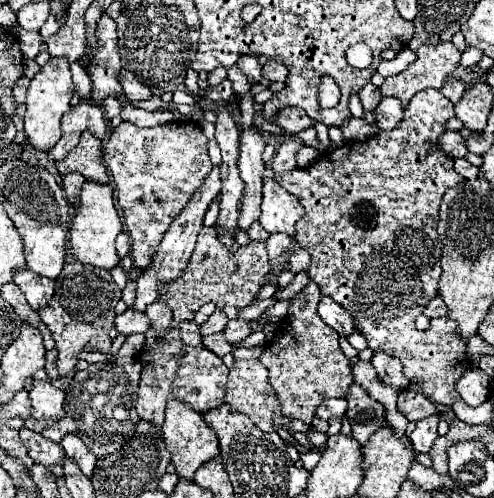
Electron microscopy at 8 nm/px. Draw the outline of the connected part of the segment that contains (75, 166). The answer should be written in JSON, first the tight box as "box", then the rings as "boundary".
{"box":[56,131,110,183],"boundary":[[[84,131],[80,135],[80,143],[60,161],[56,163],[60,175],[64,173],[80,173],[90,181],[108,183],[110,177],[102,163],[102,141],[96,139],[92,133]]]}

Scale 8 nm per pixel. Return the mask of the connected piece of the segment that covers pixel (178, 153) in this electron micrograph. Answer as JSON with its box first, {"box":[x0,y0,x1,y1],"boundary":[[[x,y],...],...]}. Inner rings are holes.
{"box":[104,121,212,269],"boundary":[[[122,121],[112,131],[106,143],[104,163],[112,173],[118,205],[124,211],[136,269],[150,265],[150,257],[156,253],[170,223],[182,213],[196,189],[200,189],[206,173],[212,171],[206,145],[208,139],[194,121],[172,121],[148,129]]]}

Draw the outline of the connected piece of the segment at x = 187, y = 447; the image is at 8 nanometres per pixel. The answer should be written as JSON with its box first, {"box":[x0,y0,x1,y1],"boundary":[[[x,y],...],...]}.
{"box":[162,401,220,481],"boundary":[[[170,401],[168,403],[166,419],[164,419],[164,425],[162,425],[162,437],[164,437],[166,449],[172,457],[170,461],[176,467],[176,475],[182,477],[182,479],[192,481],[198,467],[202,467],[206,461],[220,455],[216,433],[204,423],[200,413],[192,411],[192,407],[188,407],[186,403],[180,403],[180,401]]]}

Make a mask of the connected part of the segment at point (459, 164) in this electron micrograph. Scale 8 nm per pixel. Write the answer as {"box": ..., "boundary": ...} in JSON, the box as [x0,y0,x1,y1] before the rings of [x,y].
{"box":[454,157,478,179],"boundary":[[[462,157],[462,159],[454,159],[454,169],[456,169],[464,179],[476,179],[476,177],[478,177],[478,167],[470,165],[464,157]]]}

